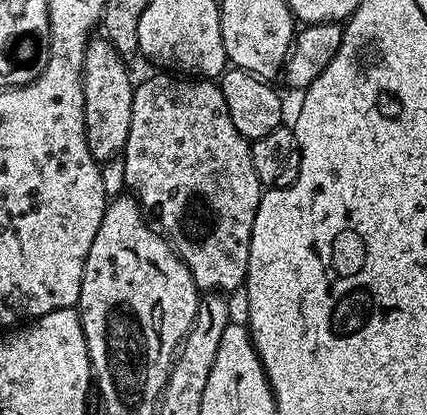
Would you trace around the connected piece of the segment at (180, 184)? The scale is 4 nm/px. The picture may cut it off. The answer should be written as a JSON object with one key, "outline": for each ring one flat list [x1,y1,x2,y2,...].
{"outline":[[157,73,150,79,138,82,133,89,133,104,131,105,131,129,127,133,125,150,123,152,123,162,125,164,125,186,128,194,141,204,142,208,155,220,156,226,164,235,167,242,172,245,178,257,187,265,187,269,193,278,193,284,198,292,218,292,230,293,242,286,245,282,247,265,249,264,249,254,251,253,251,229,255,225,255,213,259,209,259,201,263,194,263,188,259,177,255,177,255,165,251,165,251,143,244,139,235,129,235,124,231,121,231,113,227,113,227,101,223,101,223,93,216,82,208,78,200,77,174,77,169,73]]}

